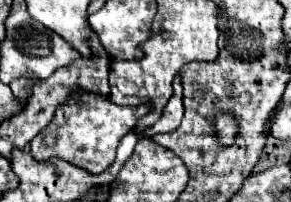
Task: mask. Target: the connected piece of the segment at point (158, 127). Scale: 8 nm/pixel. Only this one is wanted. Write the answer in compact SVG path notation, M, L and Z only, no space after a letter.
M178 74L172 82L174 86L174 94L170 98L170 102L166 104L164 112L162 112L162 118L148 130L144 132L146 136L154 136L154 134L160 134L160 132L172 132L174 128L180 126L180 120L184 116L184 104L182 104L182 76Z

